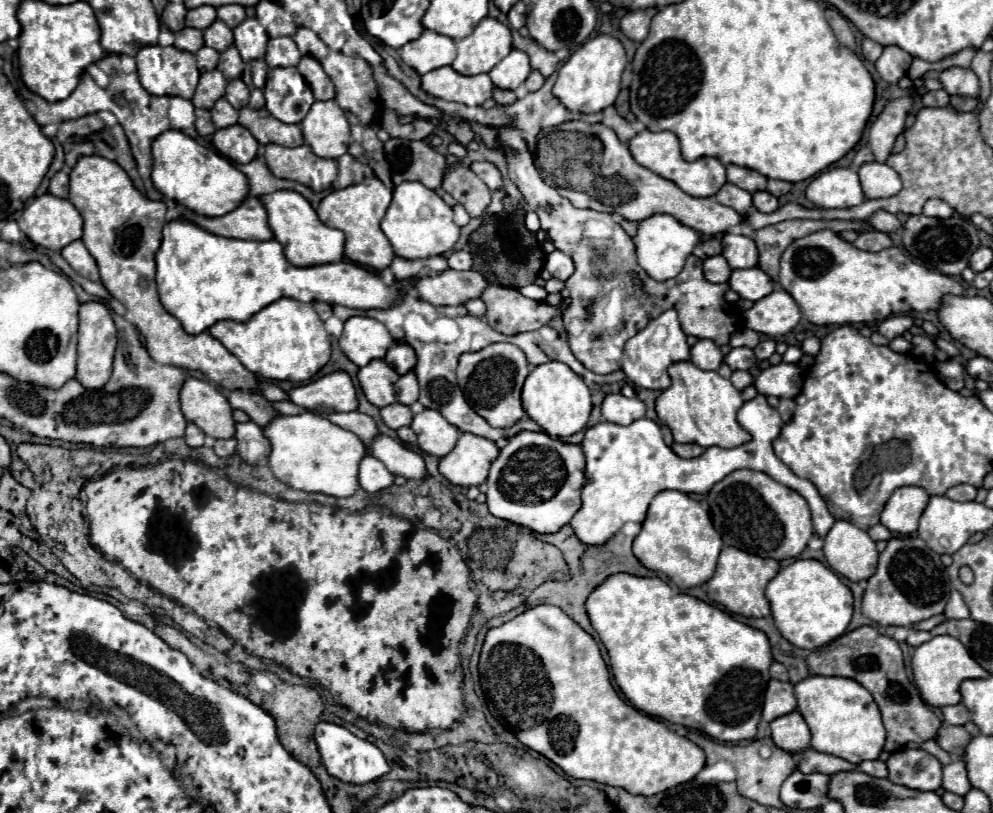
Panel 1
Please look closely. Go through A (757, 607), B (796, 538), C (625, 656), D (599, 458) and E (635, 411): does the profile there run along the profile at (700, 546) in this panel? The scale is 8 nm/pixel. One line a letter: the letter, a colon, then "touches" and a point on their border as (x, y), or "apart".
A: touches (715, 568)
B: touches (713, 526)
C: touches (674, 587)
D: touches (661, 491)
E: apart

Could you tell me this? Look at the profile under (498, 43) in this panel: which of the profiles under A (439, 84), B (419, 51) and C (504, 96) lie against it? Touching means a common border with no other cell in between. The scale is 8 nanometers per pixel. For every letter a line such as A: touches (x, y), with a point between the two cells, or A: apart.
A: touches (466, 75)
B: touches (456, 53)
C: apart

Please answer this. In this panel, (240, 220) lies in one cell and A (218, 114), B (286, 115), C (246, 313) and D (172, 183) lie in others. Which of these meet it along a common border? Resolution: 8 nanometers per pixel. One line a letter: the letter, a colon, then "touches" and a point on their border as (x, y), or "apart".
A: apart
B: apart
C: touches (222, 235)
D: touches (217, 215)

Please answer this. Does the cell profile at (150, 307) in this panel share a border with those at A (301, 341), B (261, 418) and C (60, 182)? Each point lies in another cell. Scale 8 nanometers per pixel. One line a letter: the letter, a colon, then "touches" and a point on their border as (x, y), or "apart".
A: touches (233, 355)
B: touches (241, 389)
C: touches (68, 184)

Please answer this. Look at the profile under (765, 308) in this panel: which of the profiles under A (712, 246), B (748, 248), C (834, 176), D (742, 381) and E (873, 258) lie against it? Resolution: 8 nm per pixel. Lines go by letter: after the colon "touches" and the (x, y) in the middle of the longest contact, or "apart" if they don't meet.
A: apart
B: apart
C: apart
D: apart
E: touches (793, 299)

